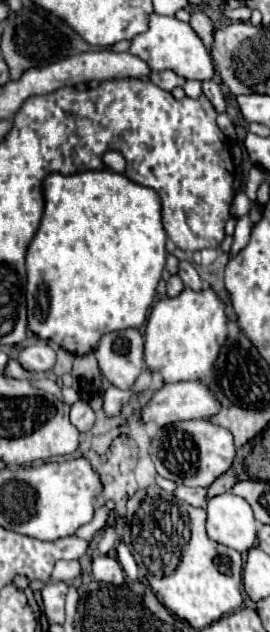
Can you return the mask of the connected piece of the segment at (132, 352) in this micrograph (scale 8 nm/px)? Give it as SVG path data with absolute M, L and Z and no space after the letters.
M135 328L101 336L93 354L103 378L121 390L129 390L145 366L143 336Z

